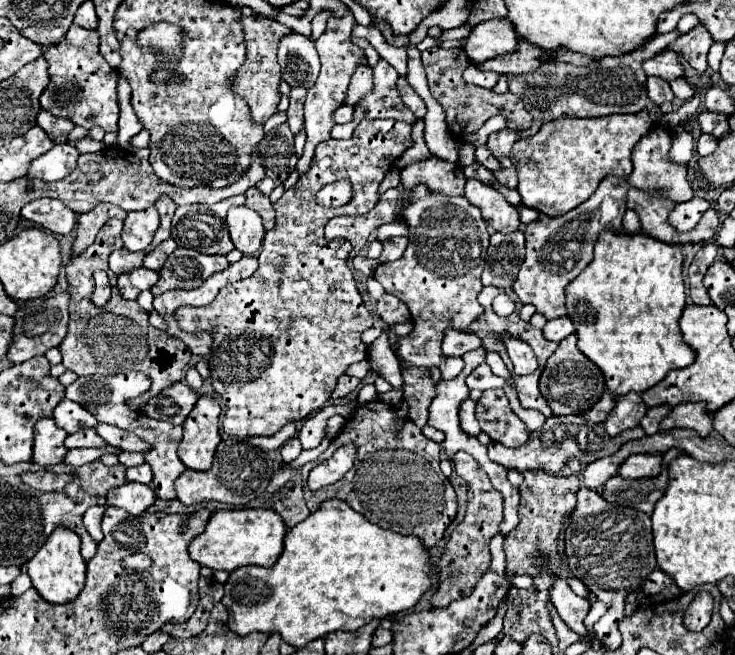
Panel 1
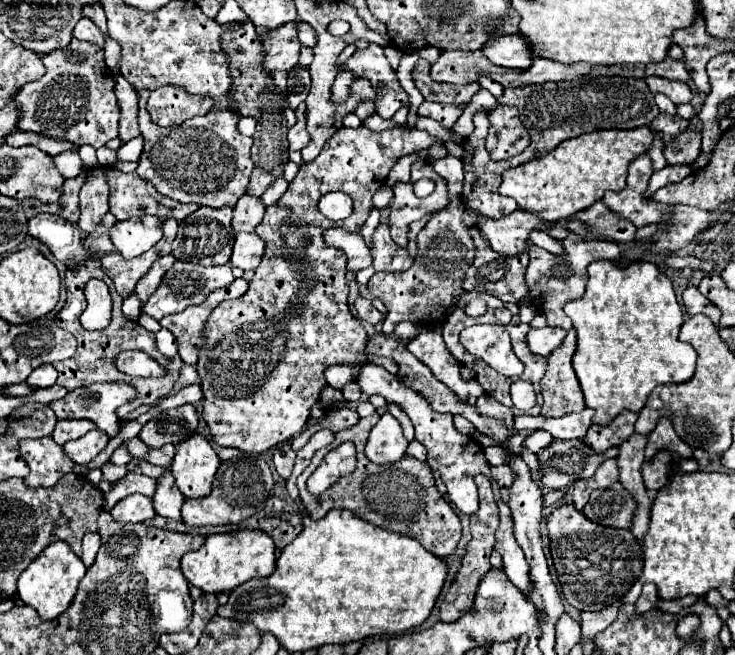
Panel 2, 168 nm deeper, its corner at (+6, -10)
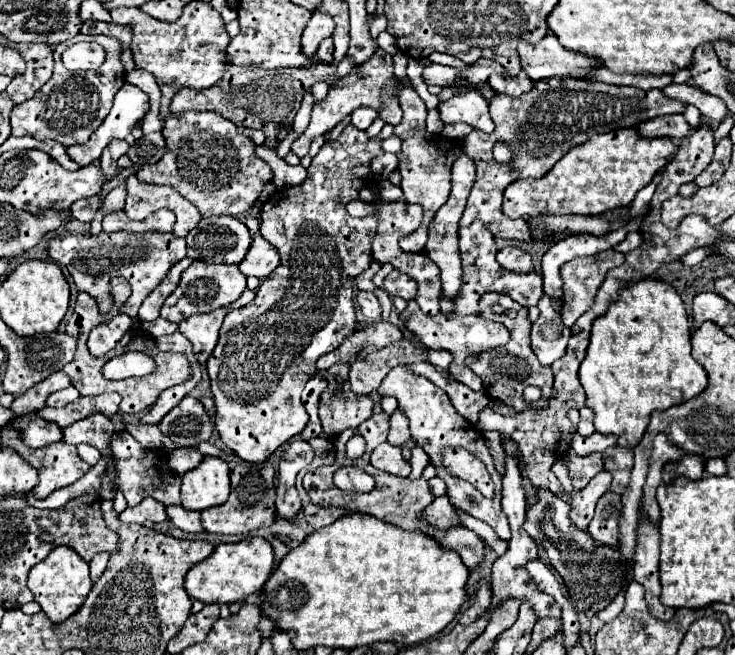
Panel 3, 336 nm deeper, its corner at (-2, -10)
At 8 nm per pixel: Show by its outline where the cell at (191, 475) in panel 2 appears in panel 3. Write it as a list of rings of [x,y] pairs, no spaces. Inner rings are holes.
[[[203,456],[203,462],[181,476],[181,502],[189,510],[205,510],[227,502],[229,466],[217,456]]]

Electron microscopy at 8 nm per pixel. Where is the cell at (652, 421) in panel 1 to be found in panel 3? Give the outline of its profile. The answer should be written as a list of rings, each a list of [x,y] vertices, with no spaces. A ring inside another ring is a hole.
[[[639,504],[639,526],[637,526],[637,546],[633,558],[633,578],[645,586],[645,598],[649,610],[659,620],[669,620],[675,614],[675,608],[667,608],[661,604],[661,584],[659,584],[659,524],[651,522],[651,518],[643,512],[643,504]]]

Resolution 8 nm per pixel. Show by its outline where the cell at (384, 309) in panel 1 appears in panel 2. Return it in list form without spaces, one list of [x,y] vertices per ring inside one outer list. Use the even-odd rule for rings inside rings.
[[[361,296],[355,300],[355,310],[357,310],[357,318],[359,318],[359,320],[365,320],[365,322],[369,322],[369,324],[377,324],[381,318],[385,318],[385,316],[371,304],[371,300],[361,298]]]

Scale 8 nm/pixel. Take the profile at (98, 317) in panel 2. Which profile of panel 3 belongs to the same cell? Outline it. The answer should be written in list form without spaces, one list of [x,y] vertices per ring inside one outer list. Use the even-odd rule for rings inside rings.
[[[101,232],[99,238],[89,238],[83,234],[63,234],[63,236],[53,236],[49,242],[49,256],[57,262],[67,266],[73,282],[77,284],[79,290],[93,294],[103,310],[105,304],[111,300],[111,286],[109,278],[111,276],[123,276],[133,288],[133,294],[127,299],[121,308],[122,314],[127,314],[131,318],[137,318],[137,310],[141,302],[149,296],[149,292],[163,280],[163,274],[179,262],[185,256],[185,238],[175,238],[173,234],[107,234]]]

